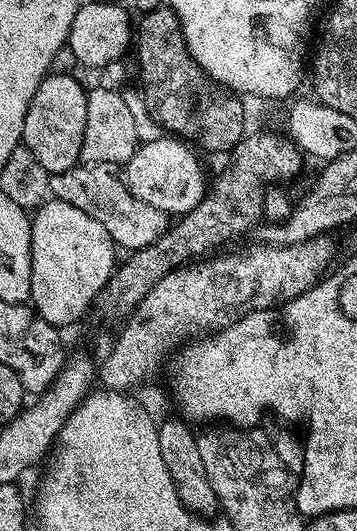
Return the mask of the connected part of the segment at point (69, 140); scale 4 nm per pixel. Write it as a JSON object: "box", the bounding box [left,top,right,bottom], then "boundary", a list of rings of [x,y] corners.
{"box":[21,74,88,175],"boundary":[[[47,74],[40,89],[32,96],[28,113],[24,113],[21,146],[27,147],[51,175],[79,166],[84,145],[84,125],[88,121],[87,88],[70,75]]]}

